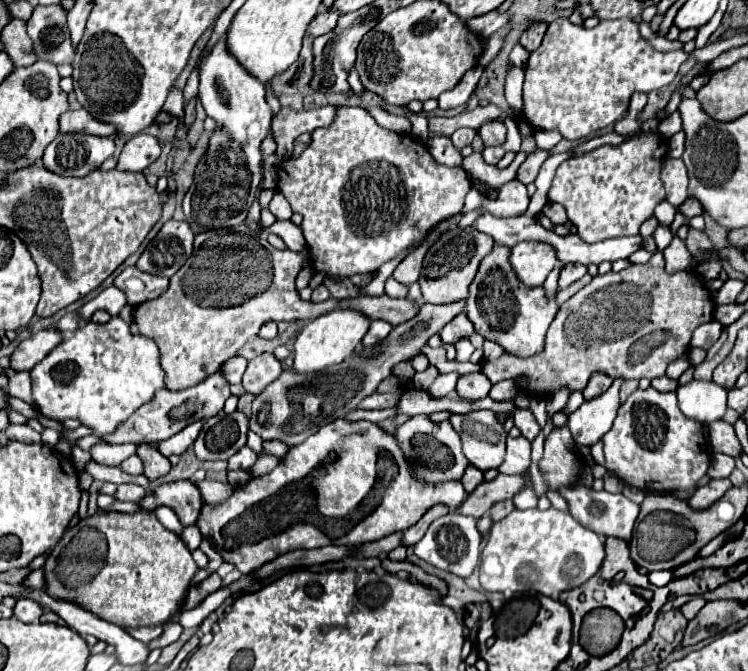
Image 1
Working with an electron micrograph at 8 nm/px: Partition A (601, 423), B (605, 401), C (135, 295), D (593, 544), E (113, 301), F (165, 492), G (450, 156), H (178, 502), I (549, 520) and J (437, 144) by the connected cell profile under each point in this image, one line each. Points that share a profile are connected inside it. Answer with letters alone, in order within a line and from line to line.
A B
C
D I
E
F H
G J

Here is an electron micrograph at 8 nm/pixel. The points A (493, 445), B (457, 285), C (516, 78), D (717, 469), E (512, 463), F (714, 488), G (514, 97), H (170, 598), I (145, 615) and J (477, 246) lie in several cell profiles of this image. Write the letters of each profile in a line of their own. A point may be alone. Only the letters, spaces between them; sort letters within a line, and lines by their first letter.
A
B J
C G
D
E
F
H I

